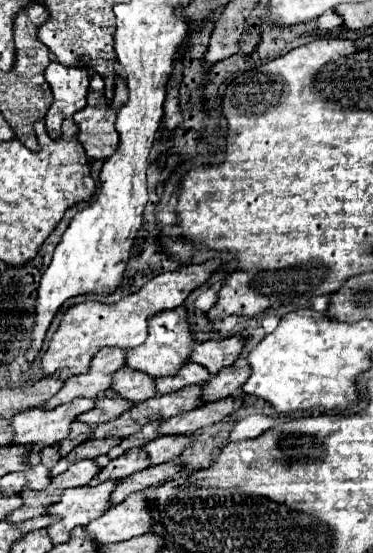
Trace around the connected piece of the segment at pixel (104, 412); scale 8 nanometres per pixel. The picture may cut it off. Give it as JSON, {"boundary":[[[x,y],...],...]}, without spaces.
{"boundary":[[[97,398],[97,406],[85,414],[81,414],[77,420],[87,422],[89,426],[111,422],[113,418],[119,418],[125,410],[131,410],[135,404],[125,398]]]}

